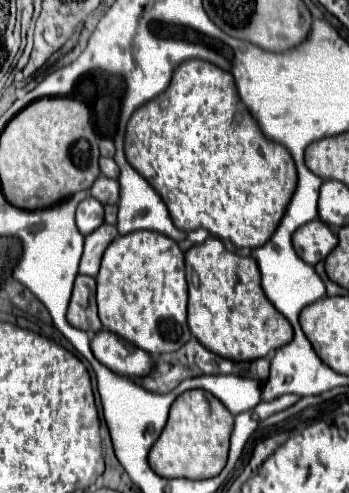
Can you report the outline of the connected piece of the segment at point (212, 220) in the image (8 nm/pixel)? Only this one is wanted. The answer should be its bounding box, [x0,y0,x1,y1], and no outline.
[125,60,297,248]

